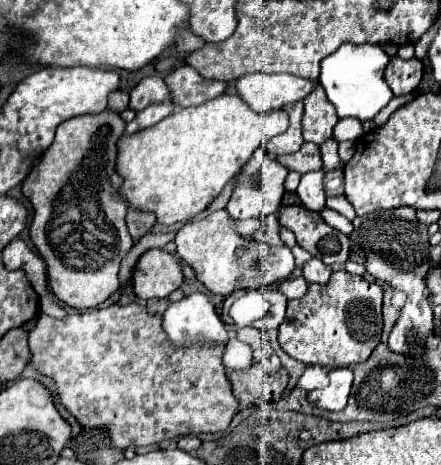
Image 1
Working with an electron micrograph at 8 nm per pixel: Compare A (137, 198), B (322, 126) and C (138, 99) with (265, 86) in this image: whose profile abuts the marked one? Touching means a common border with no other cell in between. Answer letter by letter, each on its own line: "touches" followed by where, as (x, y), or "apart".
A: touches (254, 109)
B: touches (309, 93)
C: apart

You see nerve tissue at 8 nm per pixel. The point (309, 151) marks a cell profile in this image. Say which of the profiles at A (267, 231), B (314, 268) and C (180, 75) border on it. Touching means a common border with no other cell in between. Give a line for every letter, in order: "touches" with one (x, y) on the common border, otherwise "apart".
A: apart
B: apart
C: apart

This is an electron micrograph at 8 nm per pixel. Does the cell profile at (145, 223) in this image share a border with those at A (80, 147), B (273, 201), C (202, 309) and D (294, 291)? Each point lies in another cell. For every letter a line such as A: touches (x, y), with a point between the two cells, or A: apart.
A: touches (127, 227)
B: apart
C: apart
D: apart

